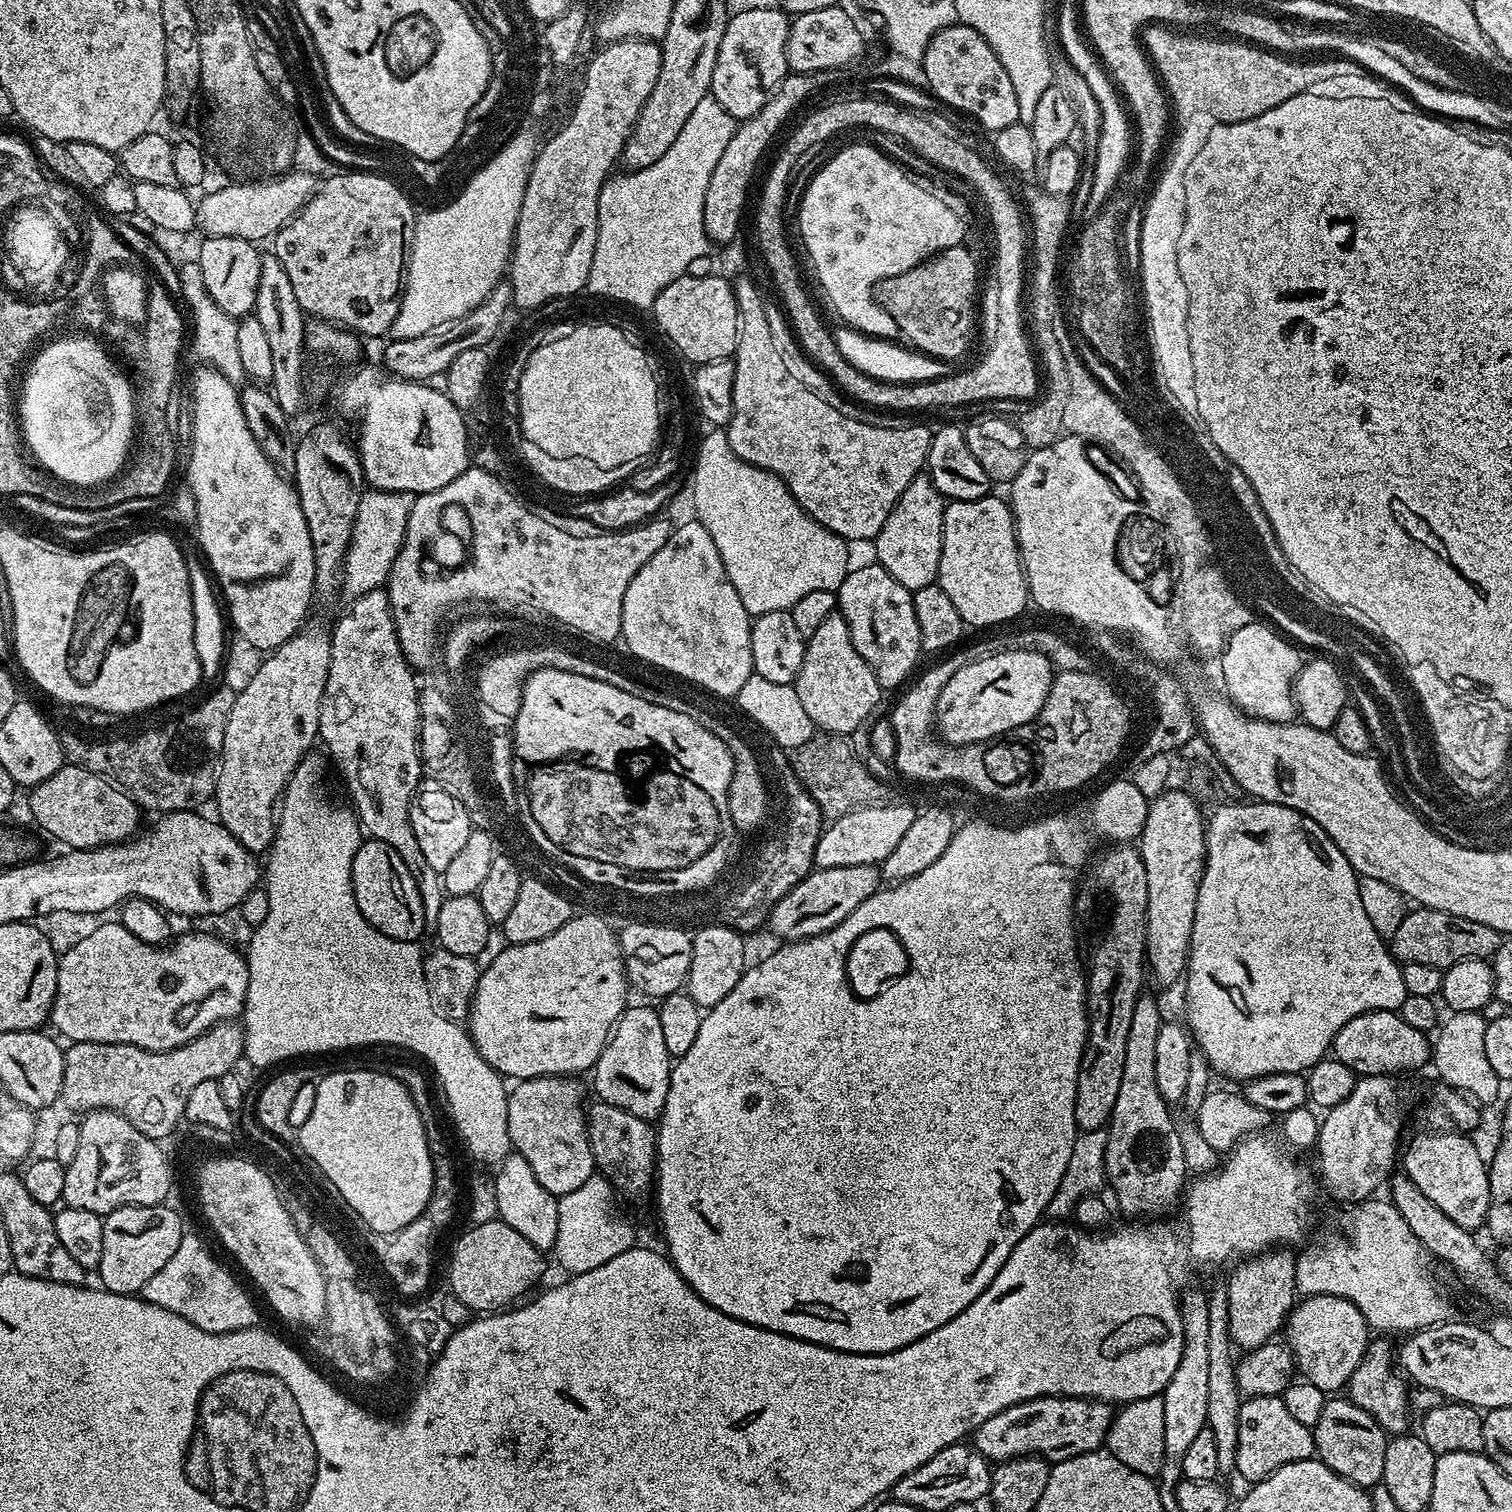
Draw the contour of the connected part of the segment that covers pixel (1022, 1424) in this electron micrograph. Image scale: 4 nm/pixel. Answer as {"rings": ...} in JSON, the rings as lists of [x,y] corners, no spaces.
{"rings":[[[1039,1396],[1021,1404],[1012,1404],[992,1418],[986,1418],[974,1433],[974,1447],[989,1462],[1013,1460],[1016,1456],[1040,1456],[1049,1462],[1069,1460],[1083,1452],[1095,1452],[1107,1441],[1113,1415],[1113,1405],[1103,1400],[1083,1400],[1081,1396]]]}

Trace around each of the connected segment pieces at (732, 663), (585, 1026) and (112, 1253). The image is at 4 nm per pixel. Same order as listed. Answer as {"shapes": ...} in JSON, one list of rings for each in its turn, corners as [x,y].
{"shapes":[[[[689,520],[689,524],[681,528],[679,525],[666,546],[662,546],[662,550],[658,550],[658,554],[654,554],[654,558],[630,578],[626,598],[622,598],[622,644],[645,665],[651,665],[661,673],[701,684],[705,693],[734,698],[754,674],[750,650],[753,617],[748,615],[748,608],[742,606],[742,598],[738,598],[738,590],[734,590],[722,566],[714,538],[710,538],[706,526],[702,526],[699,520]]],[[[584,910],[579,914],[573,914],[554,934],[546,934],[546,938],[538,938],[538,942],[526,942],[525,944],[508,944],[504,949],[493,958],[487,965],[483,965],[478,986],[472,995],[472,1007],[469,1008],[466,1017],[466,1031],[472,1038],[472,1042],[478,1054],[487,1062],[494,1071],[499,1072],[505,1078],[511,1078],[513,1081],[529,1080],[539,1076],[572,1076],[580,1074],[576,1072],[587,1073],[595,1068],[598,1054],[608,1041],[608,1035],[612,1033],[612,1028],[616,1024],[616,1019],[624,1013],[624,1009],[629,1007],[628,992],[630,985],[628,975],[624,973],[626,963],[624,953],[620,950],[620,941],[618,939],[617,929],[611,928],[609,921],[603,915],[597,915],[593,911]]],[[[167,1203],[154,1206],[122,1206],[104,1216],[102,1226],[102,1258],[99,1283],[109,1292],[123,1296],[139,1294],[142,1286],[166,1266],[167,1260],[178,1250],[178,1242],[186,1235],[180,1216]]]]}

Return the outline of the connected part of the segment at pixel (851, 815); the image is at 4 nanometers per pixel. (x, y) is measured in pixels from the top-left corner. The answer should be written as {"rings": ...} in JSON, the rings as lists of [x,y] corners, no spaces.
{"rings":[[[905,802],[897,804],[870,804],[858,807],[844,816],[833,819],[820,835],[816,847],[816,868],[833,868],[834,866],[879,865],[898,846],[898,842],[910,830],[917,809]]]}

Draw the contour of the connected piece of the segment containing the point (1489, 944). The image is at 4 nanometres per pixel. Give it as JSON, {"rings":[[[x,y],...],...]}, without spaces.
{"rings":[[[1416,906],[1413,909],[1413,912],[1411,909],[1400,919],[1398,930],[1394,930],[1394,934],[1390,937],[1390,951],[1401,965],[1422,962],[1422,966],[1434,966],[1443,970],[1463,960],[1488,960],[1495,956],[1496,951],[1500,949],[1501,933],[1496,932],[1490,926],[1482,926],[1482,922],[1470,922],[1461,916],[1446,914],[1442,910],[1434,910],[1433,908]]]}

